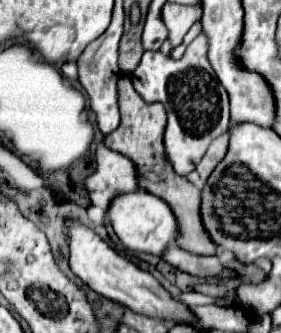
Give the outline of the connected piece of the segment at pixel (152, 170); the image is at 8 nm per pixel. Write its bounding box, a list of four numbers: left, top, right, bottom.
[105,76,215,256]

